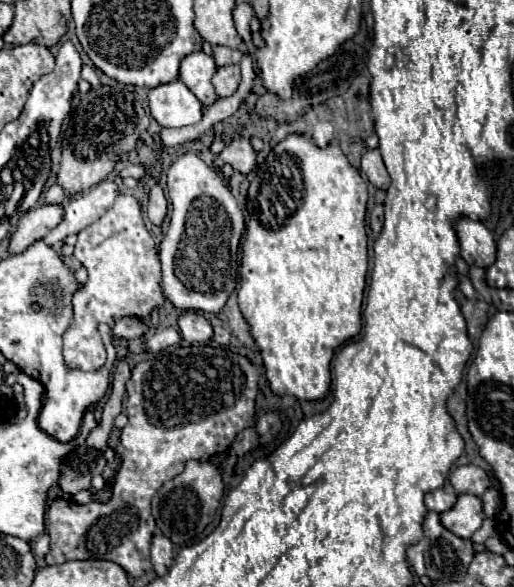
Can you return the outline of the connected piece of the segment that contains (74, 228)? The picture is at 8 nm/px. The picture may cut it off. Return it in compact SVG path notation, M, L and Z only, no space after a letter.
M104 179L92 189L88 189L88 193L84 193L80 199L74 197L64 209L62 223L54 231L50 231L50 235L44 237L44 243L56 245L66 235L74 235L82 231L92 221L96 221L102 215L102 211L114 203L118 195L120 195L120 187L112 179Z

